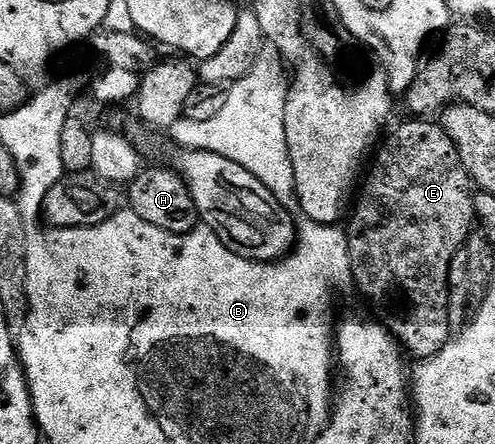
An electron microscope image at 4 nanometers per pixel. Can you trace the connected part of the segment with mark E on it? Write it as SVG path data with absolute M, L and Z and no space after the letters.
M410 119L404 125L399 125L395 130L392 128L386 134L385 140L378 146L374 154L375 166L371 169L371 174L362 182L363 194L358 194L357 200L353 205L353 212L350 214L351 225L349 224L349 255L351 256L351 276L353 278L354 288L359 288L363 292L363 297L369 304L375 308L374 316L378 318L381 324L395 336L395 340L408 354L411 353L415 359L432 357L437 355L447 346L448 341L452 340L453 330L449 321L449 295L450 295L450 264L453 263L453 257L457 255L459 249L466 246L469 238L472 236L473 226L476 224L475 219L475 193L473 192L473 182L470 175L465 171L461 163L461 155L457 155L457 147L453 139L443 130L442 124L436 123L431 119Z

